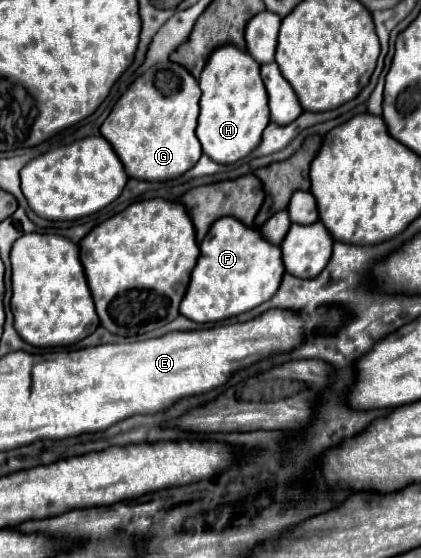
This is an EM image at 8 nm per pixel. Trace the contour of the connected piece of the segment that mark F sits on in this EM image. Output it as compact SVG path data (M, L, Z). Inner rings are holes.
M225 216L213 224L201 242L201 256L181 302L181 314L193 322L207 324L247 312L277 292L283 272L281 246L267 242L257 228L249 228L237 218Z

